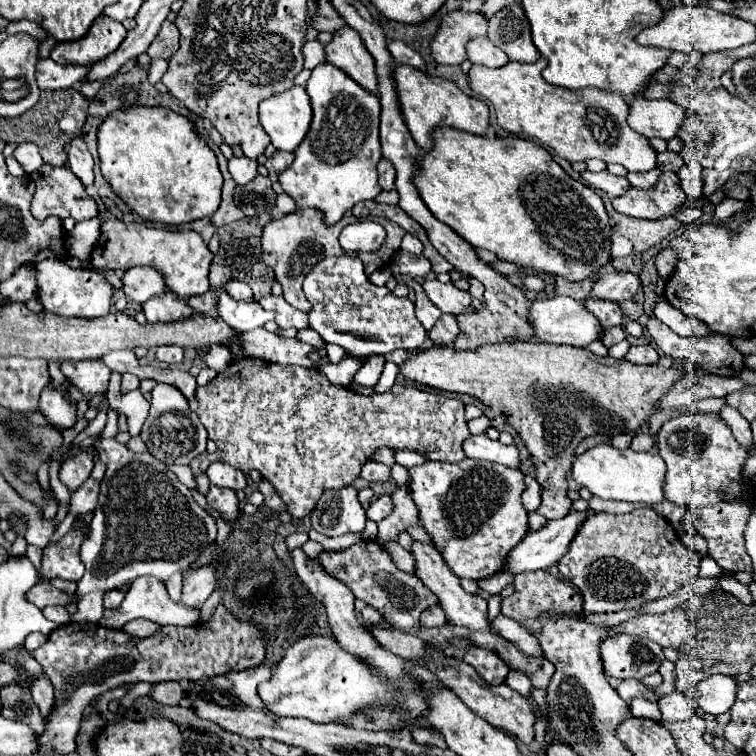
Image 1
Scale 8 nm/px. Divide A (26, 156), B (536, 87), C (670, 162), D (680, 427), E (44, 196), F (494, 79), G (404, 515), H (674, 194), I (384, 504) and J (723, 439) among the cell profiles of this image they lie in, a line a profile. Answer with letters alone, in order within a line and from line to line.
A
B F
C
D J
E
G
H
I

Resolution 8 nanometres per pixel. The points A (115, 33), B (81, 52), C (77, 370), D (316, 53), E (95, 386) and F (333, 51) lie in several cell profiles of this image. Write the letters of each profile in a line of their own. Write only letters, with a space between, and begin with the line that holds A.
A B
C E
D
F

